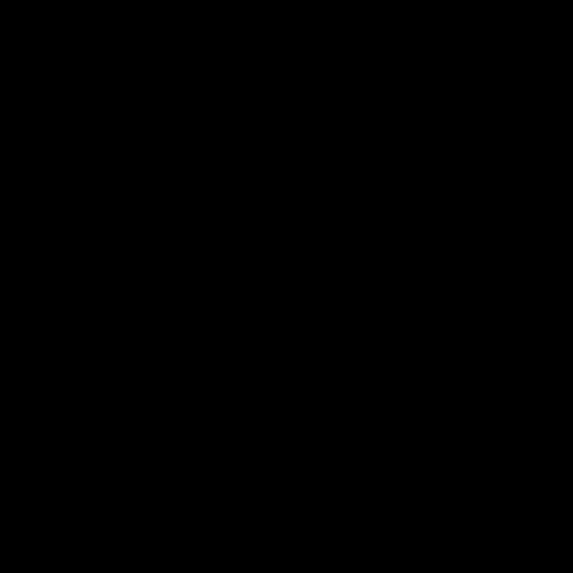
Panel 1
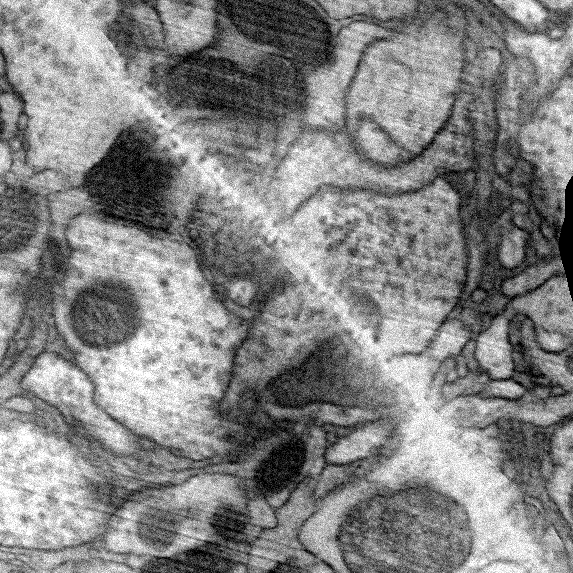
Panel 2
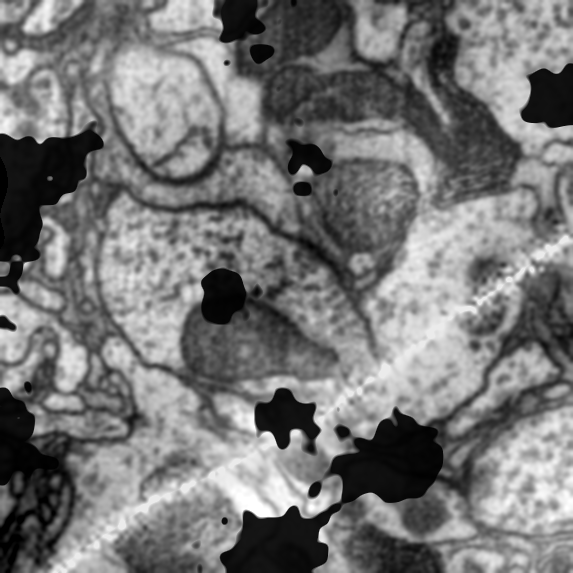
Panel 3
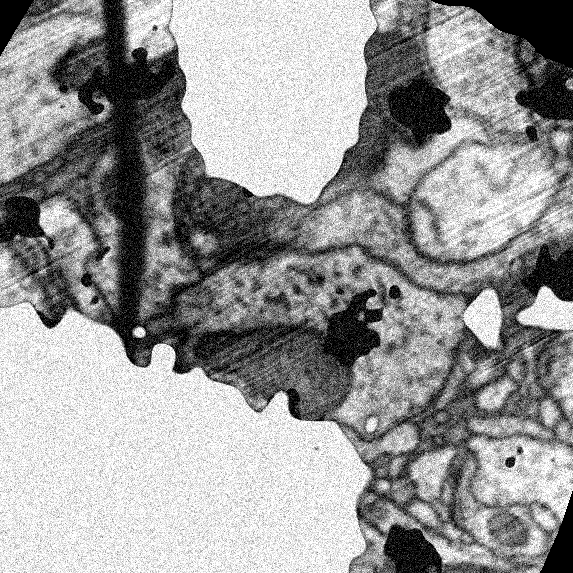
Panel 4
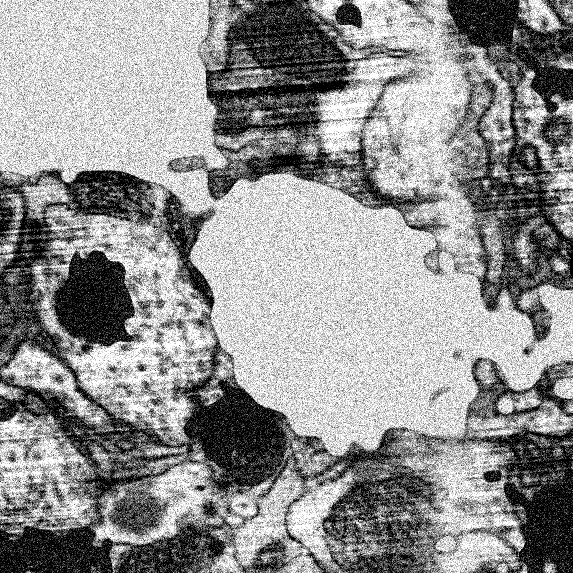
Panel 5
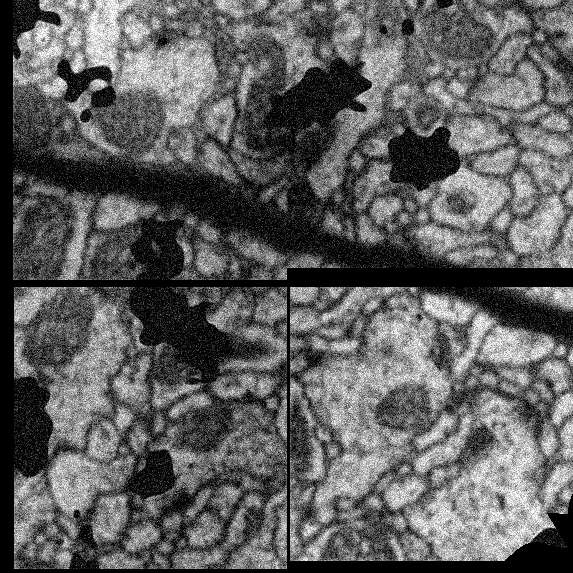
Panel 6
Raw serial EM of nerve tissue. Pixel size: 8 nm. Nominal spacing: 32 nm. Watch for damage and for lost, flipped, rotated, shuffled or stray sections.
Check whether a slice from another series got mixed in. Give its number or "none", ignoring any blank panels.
6

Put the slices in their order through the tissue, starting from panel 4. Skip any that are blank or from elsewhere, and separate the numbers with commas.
4, 2, 3, 5

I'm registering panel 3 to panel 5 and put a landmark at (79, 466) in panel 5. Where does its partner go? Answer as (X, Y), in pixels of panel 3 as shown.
(483, 465)

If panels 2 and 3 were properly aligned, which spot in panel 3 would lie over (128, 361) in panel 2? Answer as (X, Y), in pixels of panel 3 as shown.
(449, 345)

